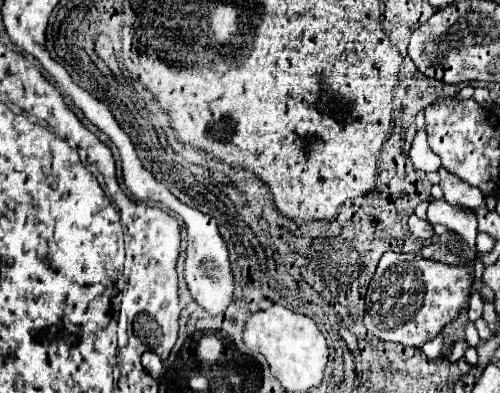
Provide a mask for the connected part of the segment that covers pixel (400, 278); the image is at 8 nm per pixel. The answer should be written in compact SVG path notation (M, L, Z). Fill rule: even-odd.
M386 251L366 293L364 325L382 341L396 341L420 349L426 341L432 341L444 325L452 323L470 307L472 291L474 271L468 267L444 265L414 253ZM396 301L406 303L406 315L404 311L398 311Z

